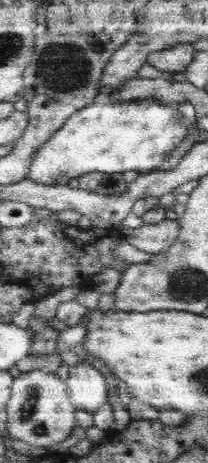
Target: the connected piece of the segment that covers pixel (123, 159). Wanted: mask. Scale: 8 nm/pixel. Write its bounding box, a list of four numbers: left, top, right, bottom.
[26,99,188,185]

